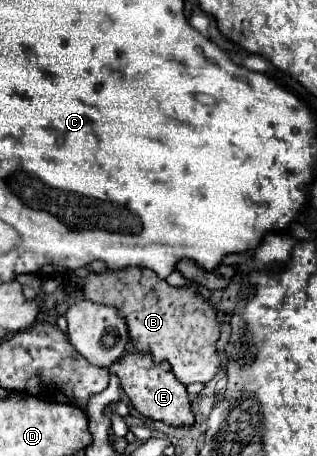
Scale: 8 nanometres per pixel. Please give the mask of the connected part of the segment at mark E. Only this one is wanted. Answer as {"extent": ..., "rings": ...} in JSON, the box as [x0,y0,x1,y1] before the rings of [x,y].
{"extent":[109,354,195,426],"rings":[[[127,354],[115,366],[109,368],[121,380],[123,392],[129,396],[131,404],[149,420],[159,420],[169,426],[193,426],[195,416],[191,412],[191,400],[187,396],[187,388],[175,378],[171,372],[171,364],[153,362],[151,356]]]}

